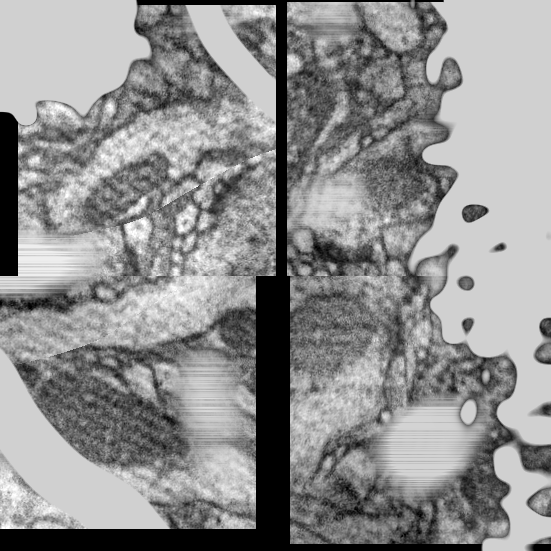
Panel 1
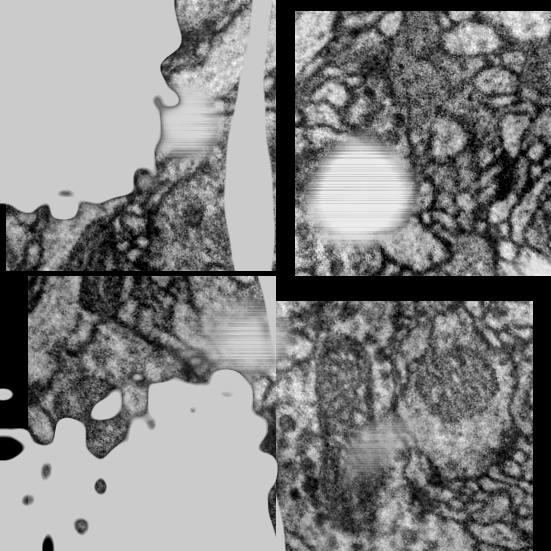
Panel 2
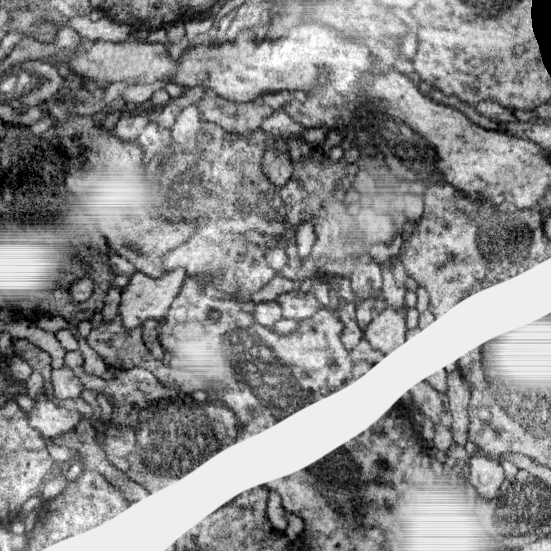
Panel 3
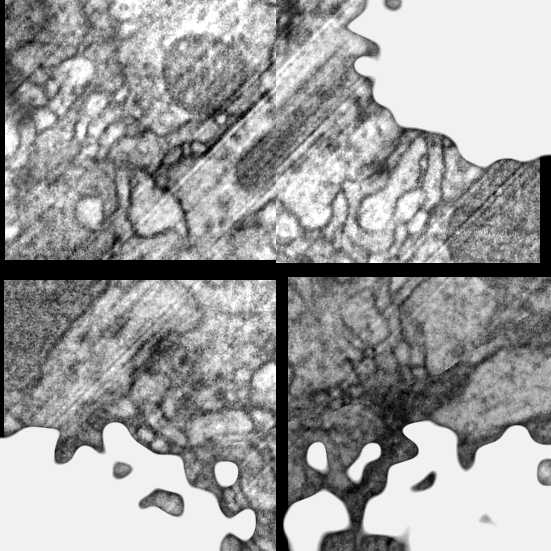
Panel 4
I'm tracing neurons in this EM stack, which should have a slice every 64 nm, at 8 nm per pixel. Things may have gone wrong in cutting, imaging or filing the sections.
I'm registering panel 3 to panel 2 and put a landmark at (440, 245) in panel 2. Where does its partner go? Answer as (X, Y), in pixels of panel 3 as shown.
(132, 309)

